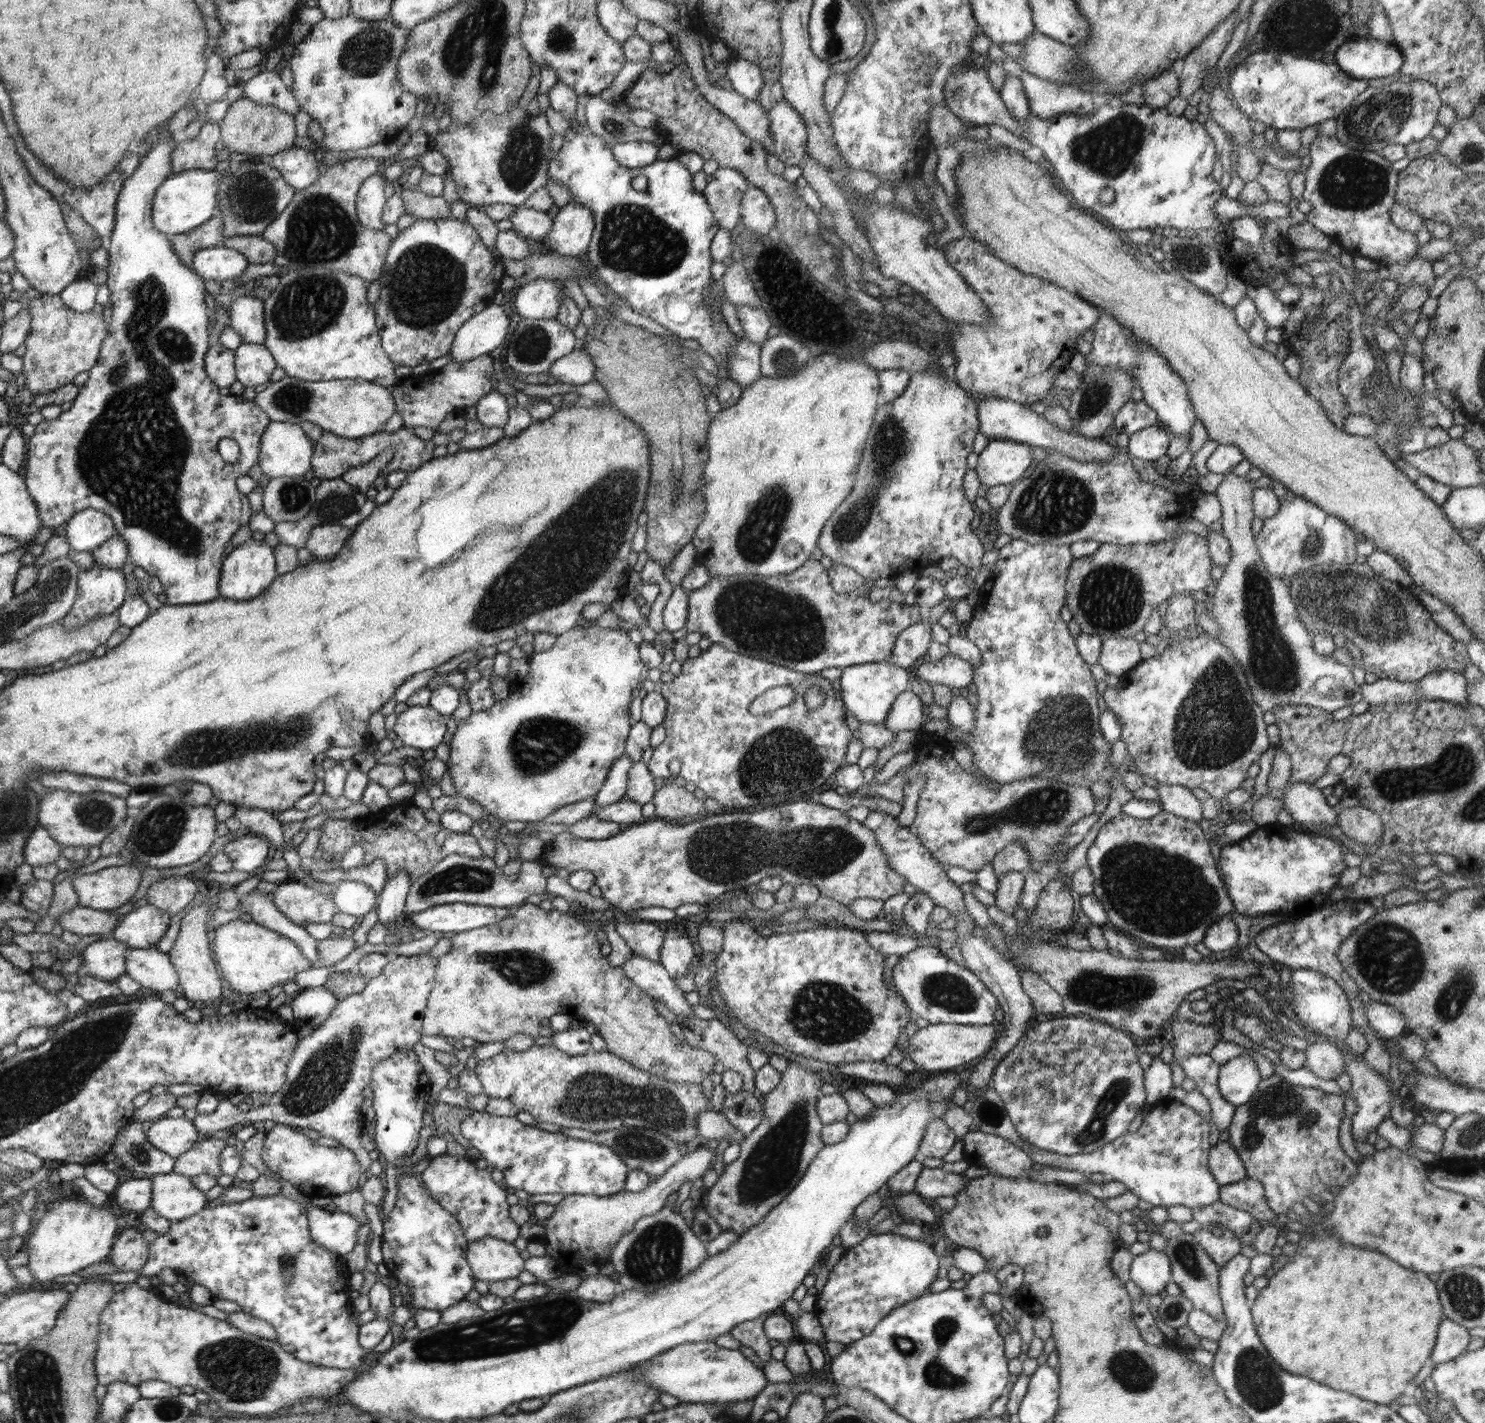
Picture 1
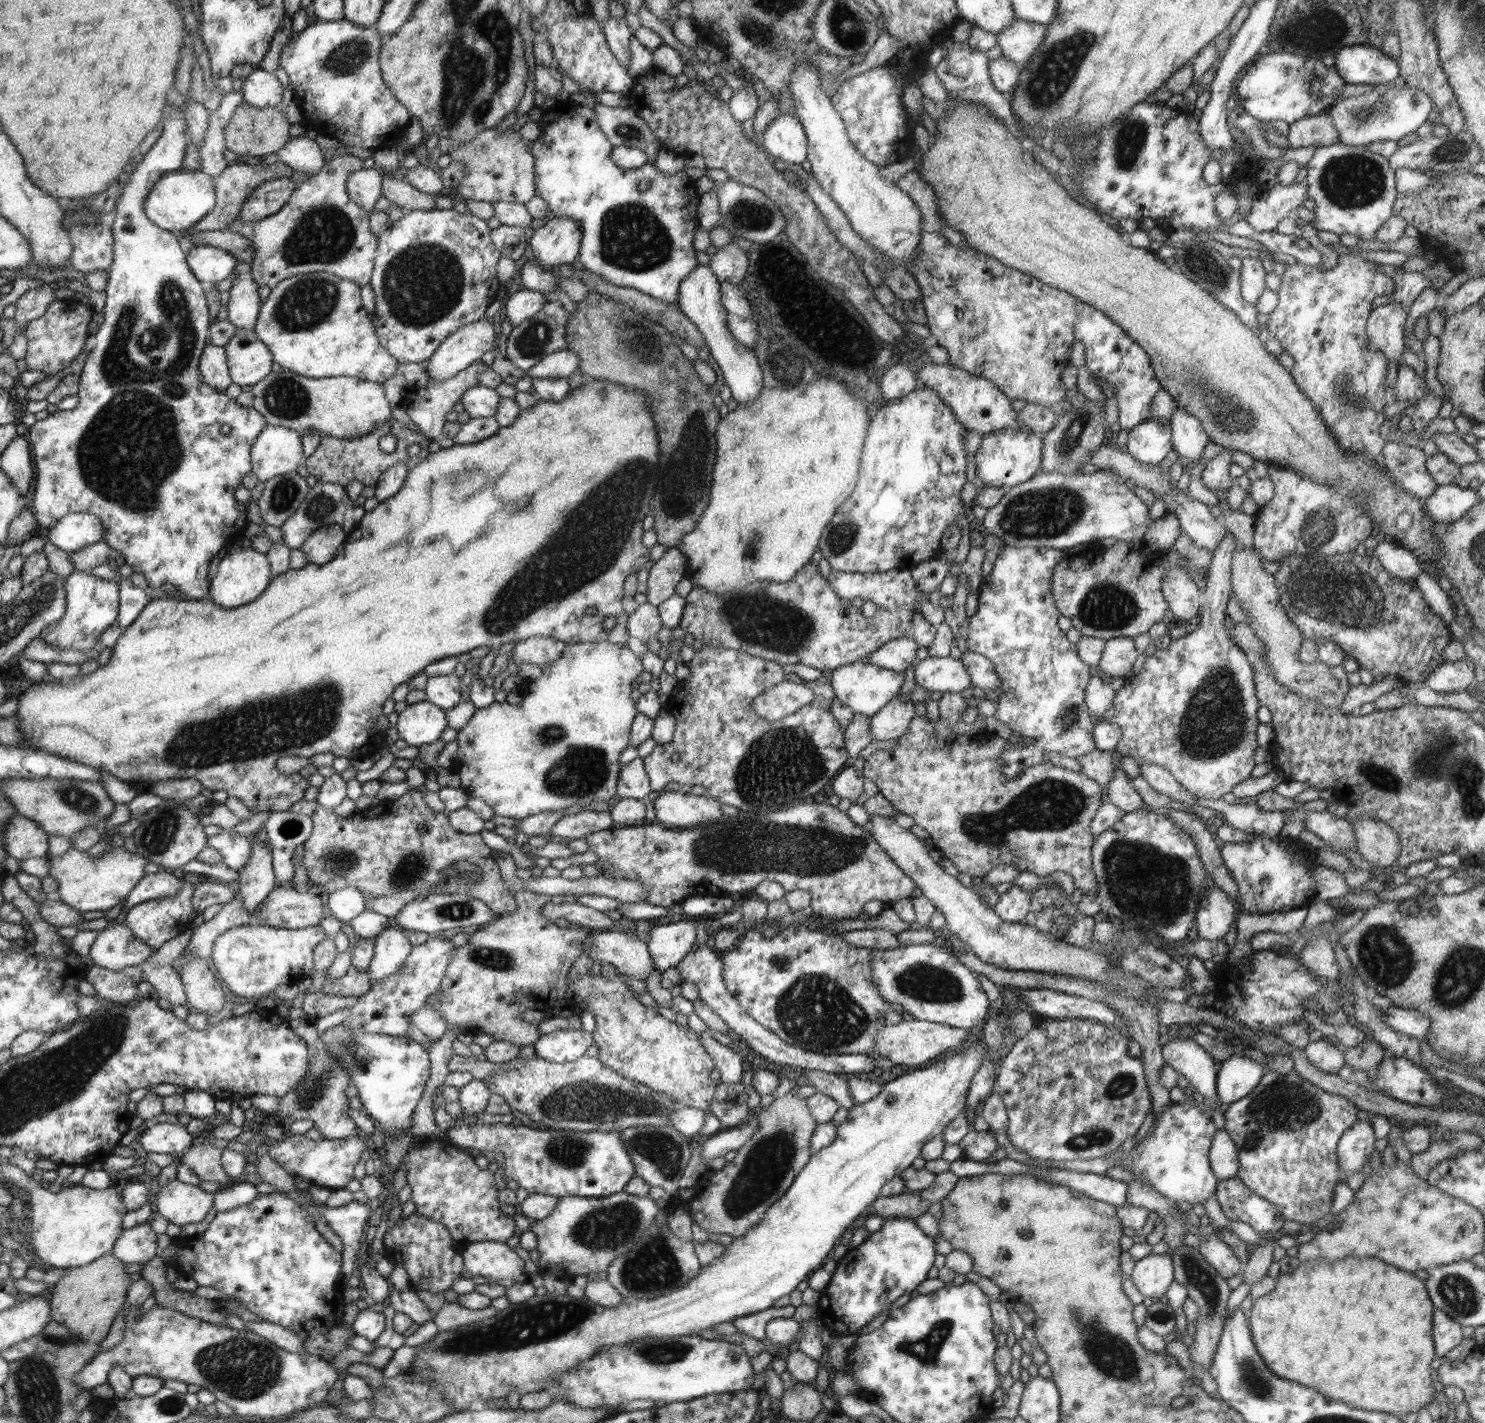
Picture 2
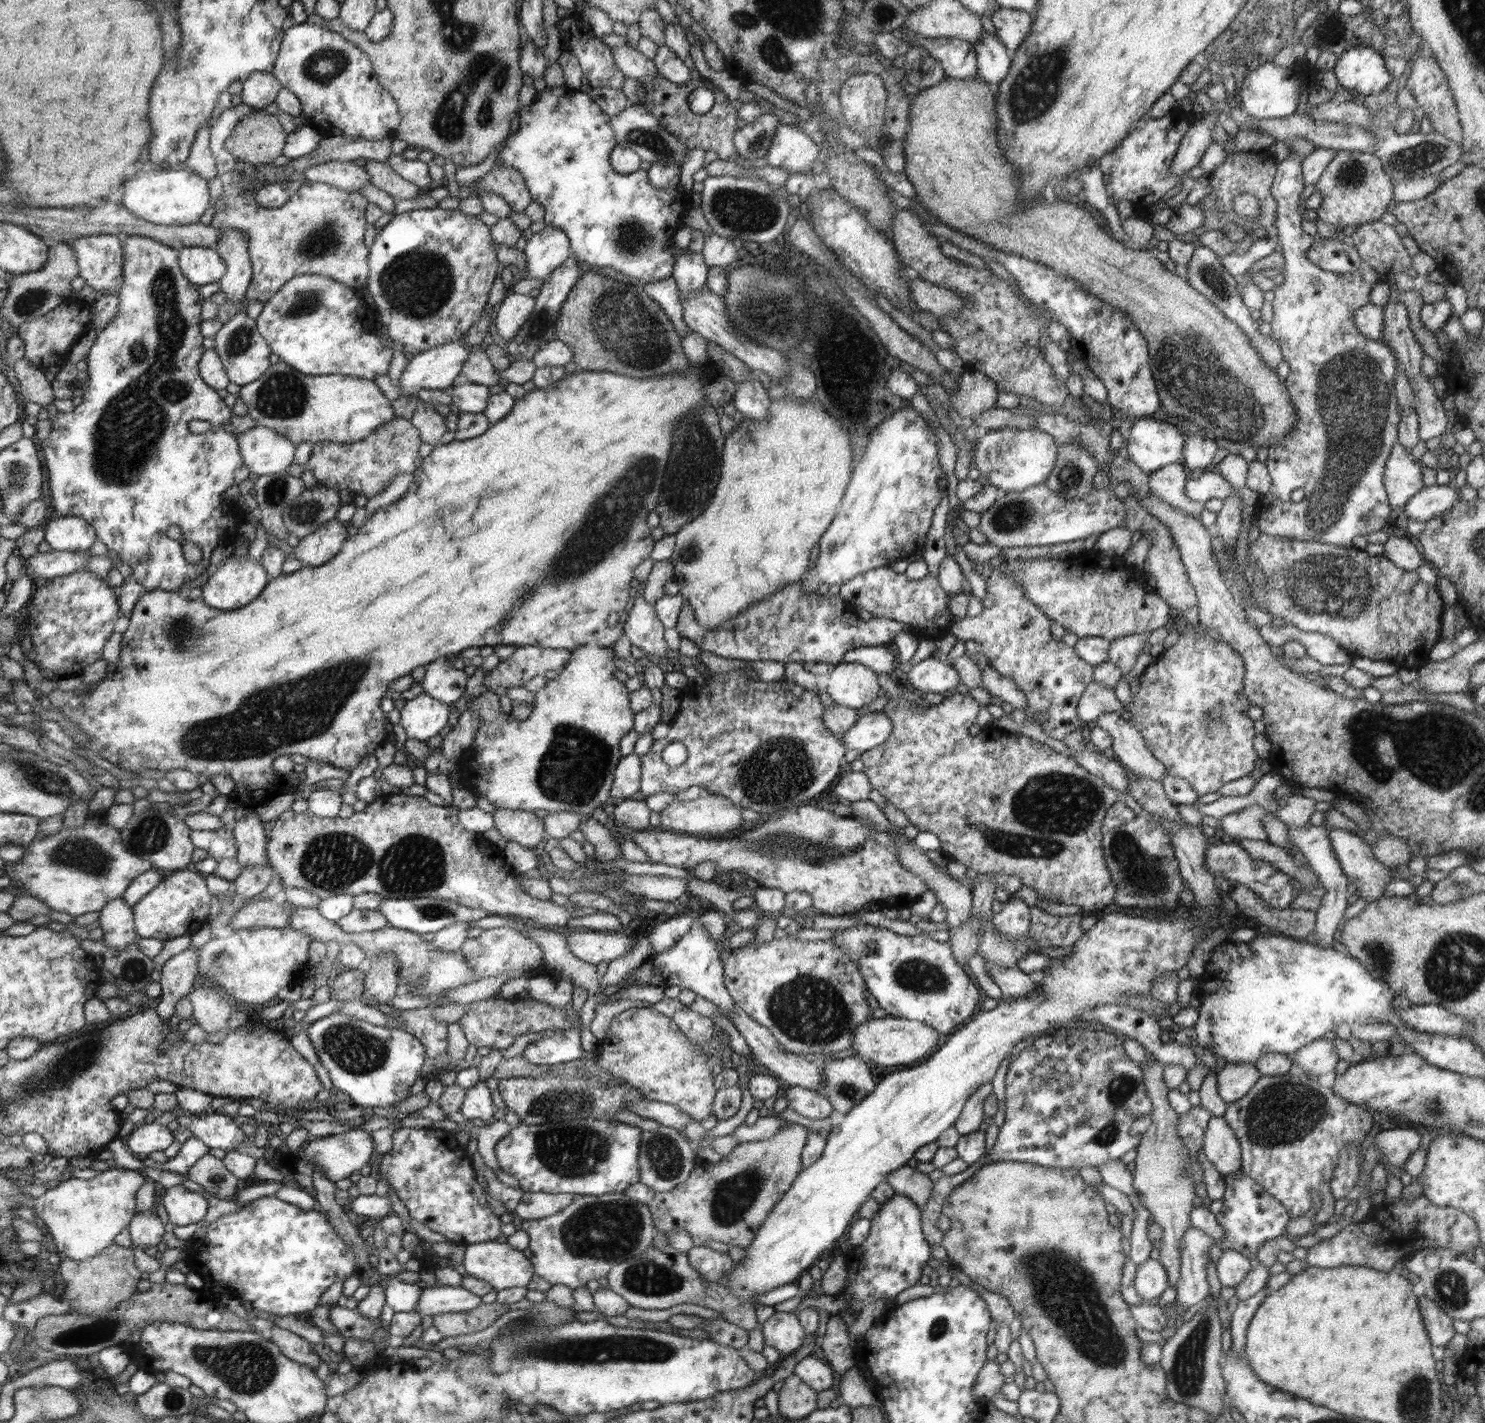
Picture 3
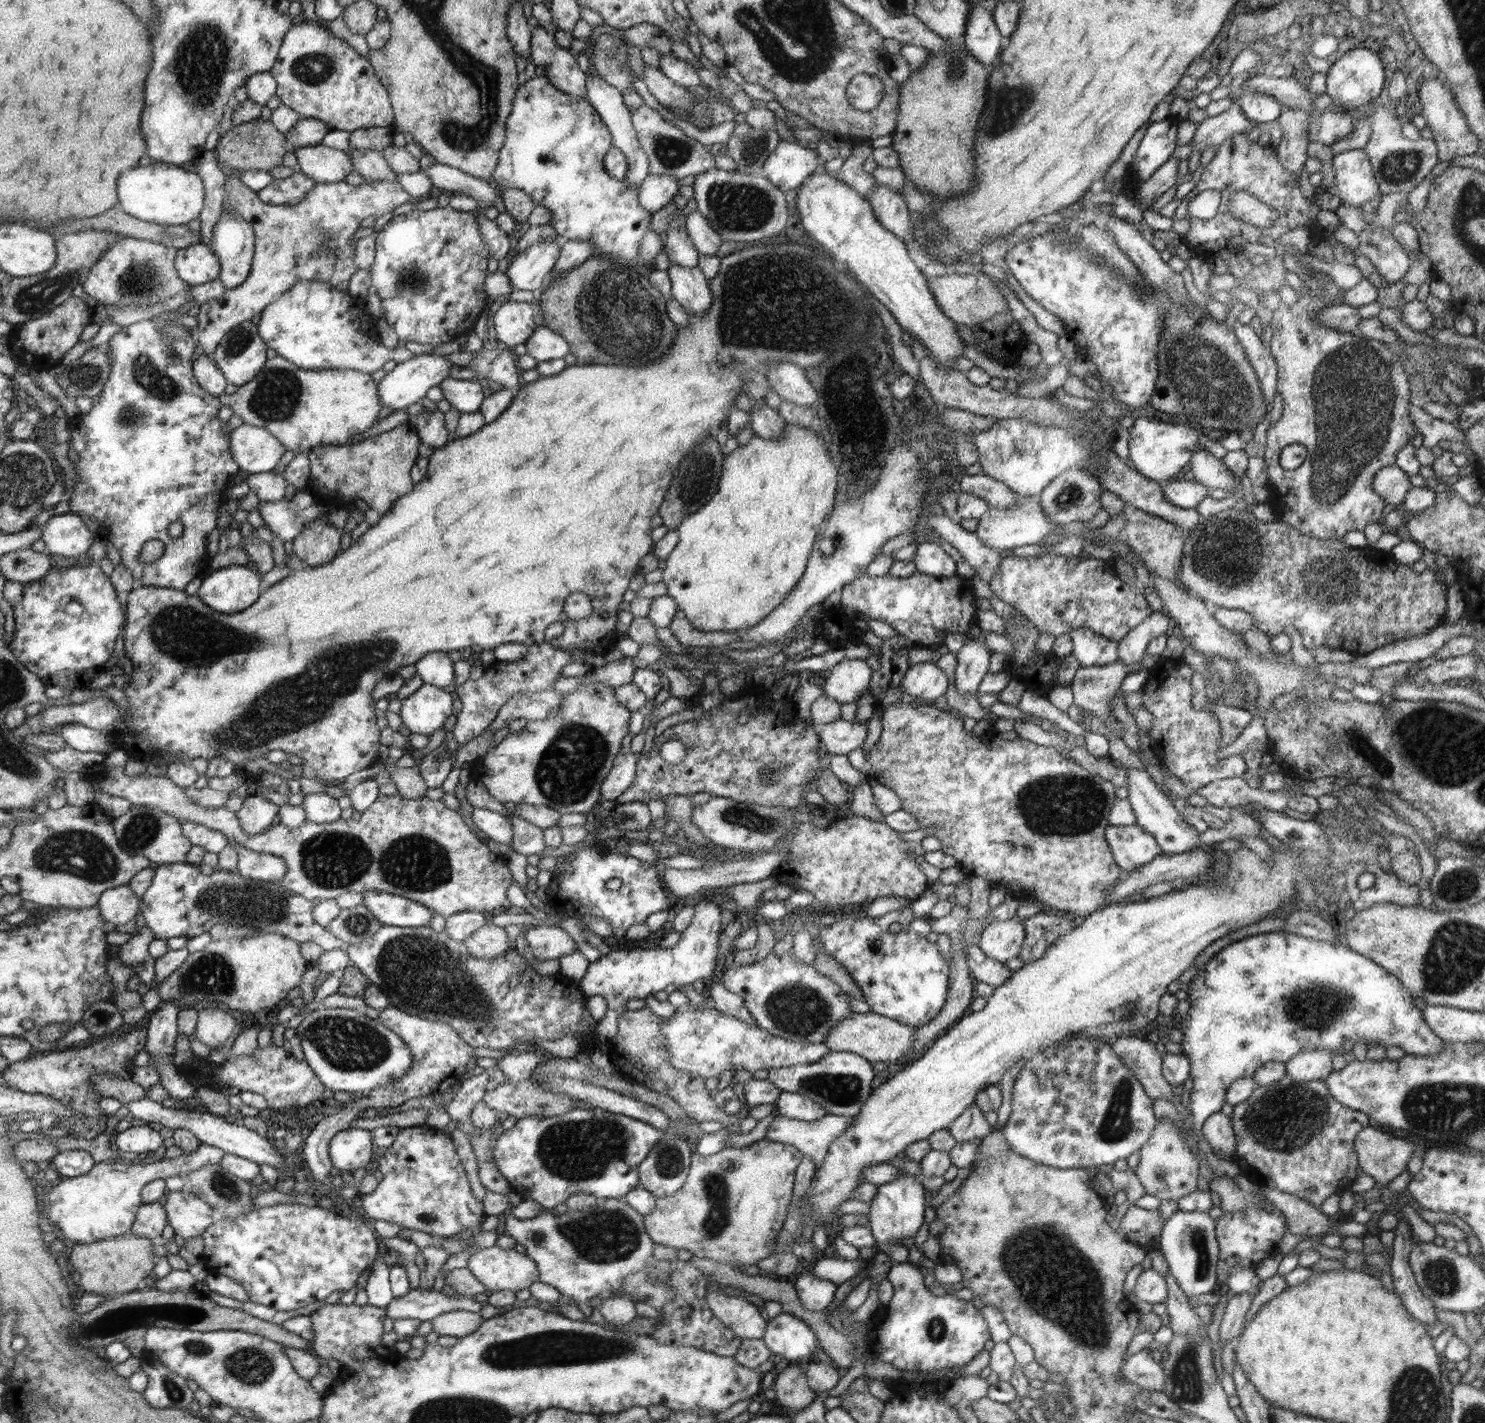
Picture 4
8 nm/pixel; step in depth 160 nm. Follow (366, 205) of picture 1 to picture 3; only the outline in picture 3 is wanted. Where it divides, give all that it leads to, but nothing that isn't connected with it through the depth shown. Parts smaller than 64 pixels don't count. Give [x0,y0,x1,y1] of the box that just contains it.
[304,160,371,194]

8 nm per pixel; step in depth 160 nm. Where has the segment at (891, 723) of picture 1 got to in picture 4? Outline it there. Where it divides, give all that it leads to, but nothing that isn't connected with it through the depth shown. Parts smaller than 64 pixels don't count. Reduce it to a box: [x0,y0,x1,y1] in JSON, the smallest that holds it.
[819,720,868,755]

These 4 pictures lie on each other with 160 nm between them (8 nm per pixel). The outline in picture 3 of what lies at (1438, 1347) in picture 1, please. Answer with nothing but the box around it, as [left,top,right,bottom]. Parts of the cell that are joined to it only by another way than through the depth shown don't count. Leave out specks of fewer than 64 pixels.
[1419,1295,1456,1347]

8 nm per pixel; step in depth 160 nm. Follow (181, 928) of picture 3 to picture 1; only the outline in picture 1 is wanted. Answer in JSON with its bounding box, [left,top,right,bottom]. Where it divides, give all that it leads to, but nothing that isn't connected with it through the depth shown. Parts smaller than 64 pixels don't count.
[112,903,172,950]

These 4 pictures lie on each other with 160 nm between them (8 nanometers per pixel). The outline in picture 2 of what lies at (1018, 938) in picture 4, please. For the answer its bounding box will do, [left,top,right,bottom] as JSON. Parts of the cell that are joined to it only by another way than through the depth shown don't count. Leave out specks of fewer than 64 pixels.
[993,883,1031,923]

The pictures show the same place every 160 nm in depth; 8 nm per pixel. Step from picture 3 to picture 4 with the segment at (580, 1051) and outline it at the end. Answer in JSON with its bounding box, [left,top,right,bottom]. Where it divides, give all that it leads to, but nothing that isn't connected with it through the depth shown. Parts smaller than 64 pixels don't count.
[495,1051,541,1083]

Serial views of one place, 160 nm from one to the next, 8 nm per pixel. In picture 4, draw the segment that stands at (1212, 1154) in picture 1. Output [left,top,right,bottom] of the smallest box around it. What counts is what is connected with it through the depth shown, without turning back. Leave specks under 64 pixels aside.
[1202,1111,1236,1160]

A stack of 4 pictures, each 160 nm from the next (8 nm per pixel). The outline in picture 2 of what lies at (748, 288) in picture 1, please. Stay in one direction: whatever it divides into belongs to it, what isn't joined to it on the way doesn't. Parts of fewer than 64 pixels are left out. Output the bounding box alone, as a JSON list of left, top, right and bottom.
[709,241,748,286]

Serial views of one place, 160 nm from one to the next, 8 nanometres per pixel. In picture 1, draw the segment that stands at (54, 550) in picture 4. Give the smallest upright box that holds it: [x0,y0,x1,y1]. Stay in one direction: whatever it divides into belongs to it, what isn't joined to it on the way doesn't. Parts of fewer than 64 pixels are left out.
[64,509,118,551]

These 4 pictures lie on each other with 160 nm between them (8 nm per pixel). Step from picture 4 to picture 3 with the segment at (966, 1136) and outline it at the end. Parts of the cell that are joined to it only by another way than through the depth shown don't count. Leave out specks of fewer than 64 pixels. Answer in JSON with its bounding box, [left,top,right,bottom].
[953,1081,992,1135]

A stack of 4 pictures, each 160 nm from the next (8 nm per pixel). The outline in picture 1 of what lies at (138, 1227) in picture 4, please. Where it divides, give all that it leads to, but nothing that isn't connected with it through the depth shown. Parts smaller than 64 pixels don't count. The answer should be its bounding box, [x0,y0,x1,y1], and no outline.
[109,1227,150,1272]

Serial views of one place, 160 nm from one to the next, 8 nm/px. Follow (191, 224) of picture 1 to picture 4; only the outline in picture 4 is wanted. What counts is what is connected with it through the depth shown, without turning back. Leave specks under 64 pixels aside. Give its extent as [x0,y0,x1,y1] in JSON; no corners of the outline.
[118,162,206,226]

